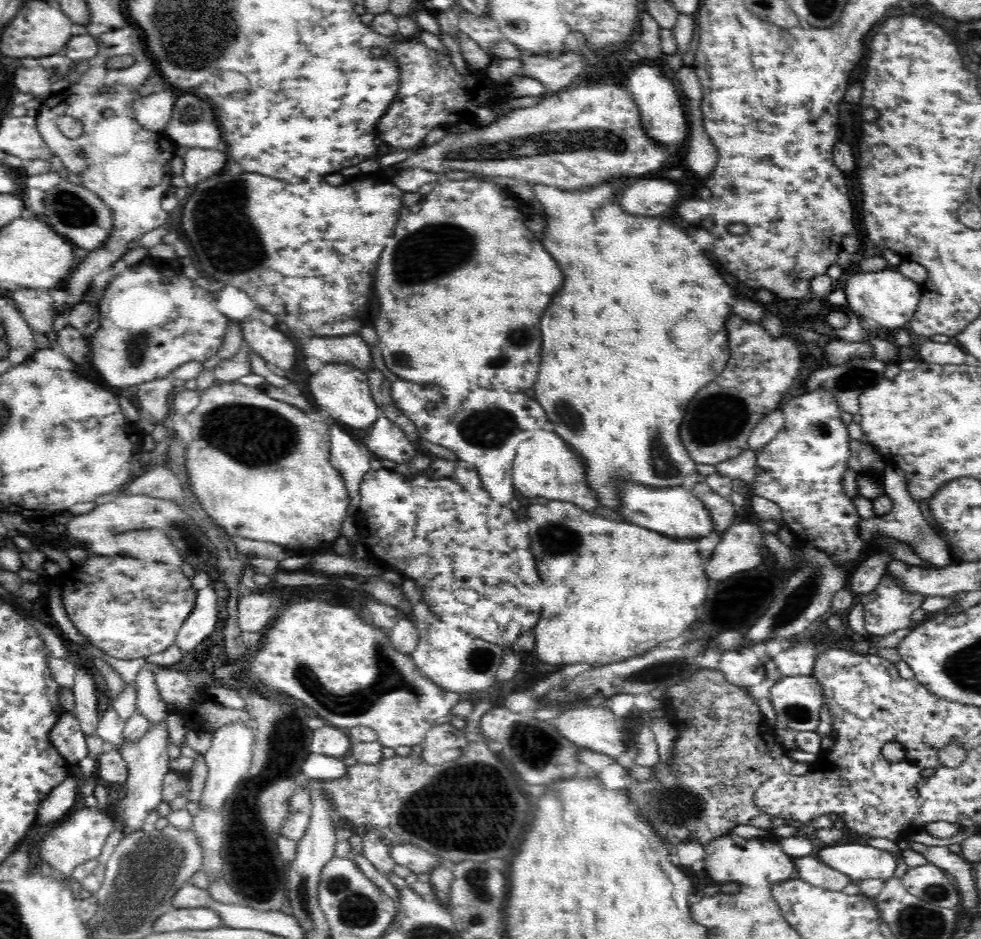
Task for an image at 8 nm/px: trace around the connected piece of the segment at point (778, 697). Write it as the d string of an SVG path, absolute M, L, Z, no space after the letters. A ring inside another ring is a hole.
M788 674L771 687L771 705L782 728L794 731L818 730L824 704L823 688L810 675Z

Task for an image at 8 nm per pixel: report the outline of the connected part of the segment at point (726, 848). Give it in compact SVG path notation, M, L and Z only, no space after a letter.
M730 833L720 838L710 840L703 846L706 856L704 857L704 868L710 878L718 882L738 882L742 886L774 886L784 880L794 878L796 865L794 857L786 854L780 844L774 844L778 839L768 840L746 840L737 834Z

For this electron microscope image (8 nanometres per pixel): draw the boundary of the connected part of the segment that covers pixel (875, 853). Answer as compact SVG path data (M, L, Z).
M860 843L828 844L816 852L822 863L848 875L852 880L894 877L898 859L894 853Z

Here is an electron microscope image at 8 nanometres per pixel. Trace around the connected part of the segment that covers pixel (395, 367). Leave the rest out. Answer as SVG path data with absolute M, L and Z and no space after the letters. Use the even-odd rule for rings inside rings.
M472 178L438 184L422 202L400 211L396 232L382 252L374 286L380 302L380 316L372 325L390 372L402 380L436 382L443 387L470 384L476 388L504 389L509 393L532 388L540 366L540 332L536 332L536 326L526 326L526 334L524 328L520 330L516 326L512 332L502 332L502 326L506 326L512 316L508 310L518 306L530 310L534 318L540 320L542 312L552 302L552 294L562 288L564 274L524 222L522 204L508 196L504 188Z

